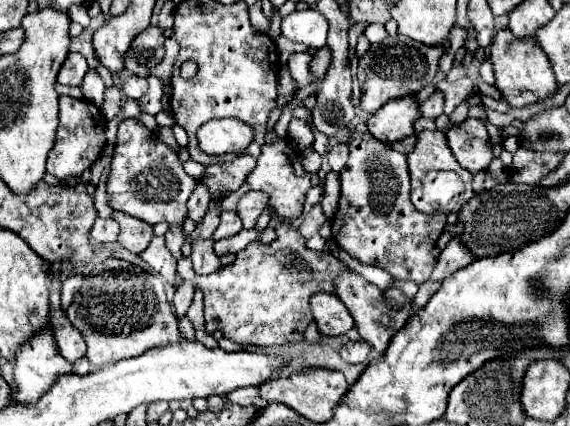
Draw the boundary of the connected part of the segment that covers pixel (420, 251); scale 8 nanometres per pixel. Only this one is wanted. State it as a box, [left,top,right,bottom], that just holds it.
[331,133,447,285]

